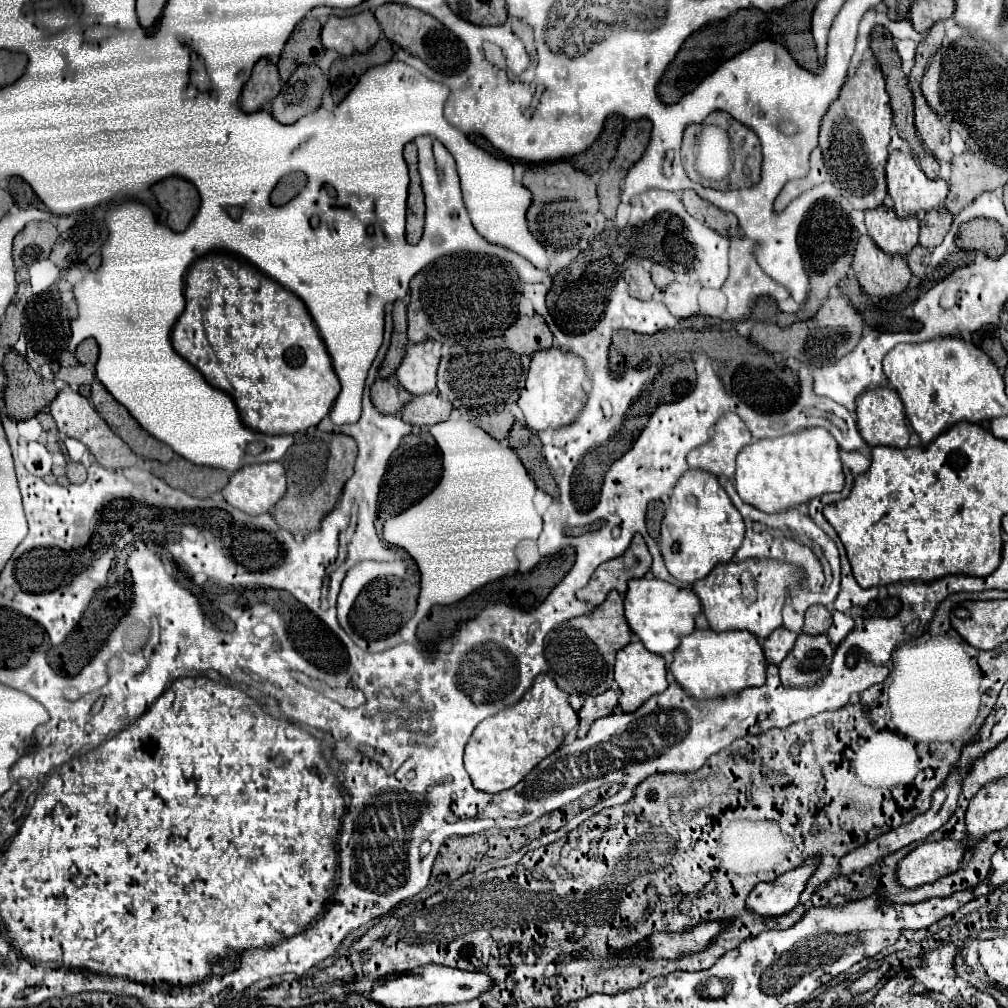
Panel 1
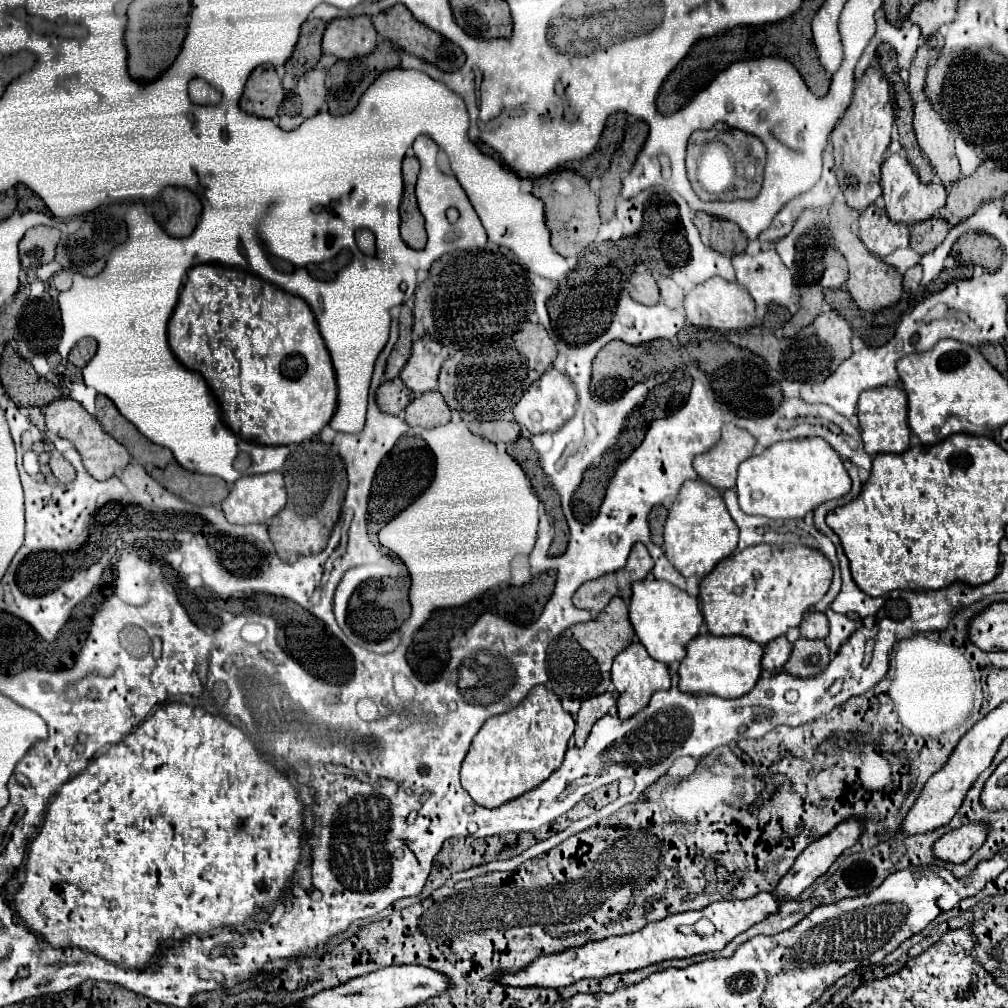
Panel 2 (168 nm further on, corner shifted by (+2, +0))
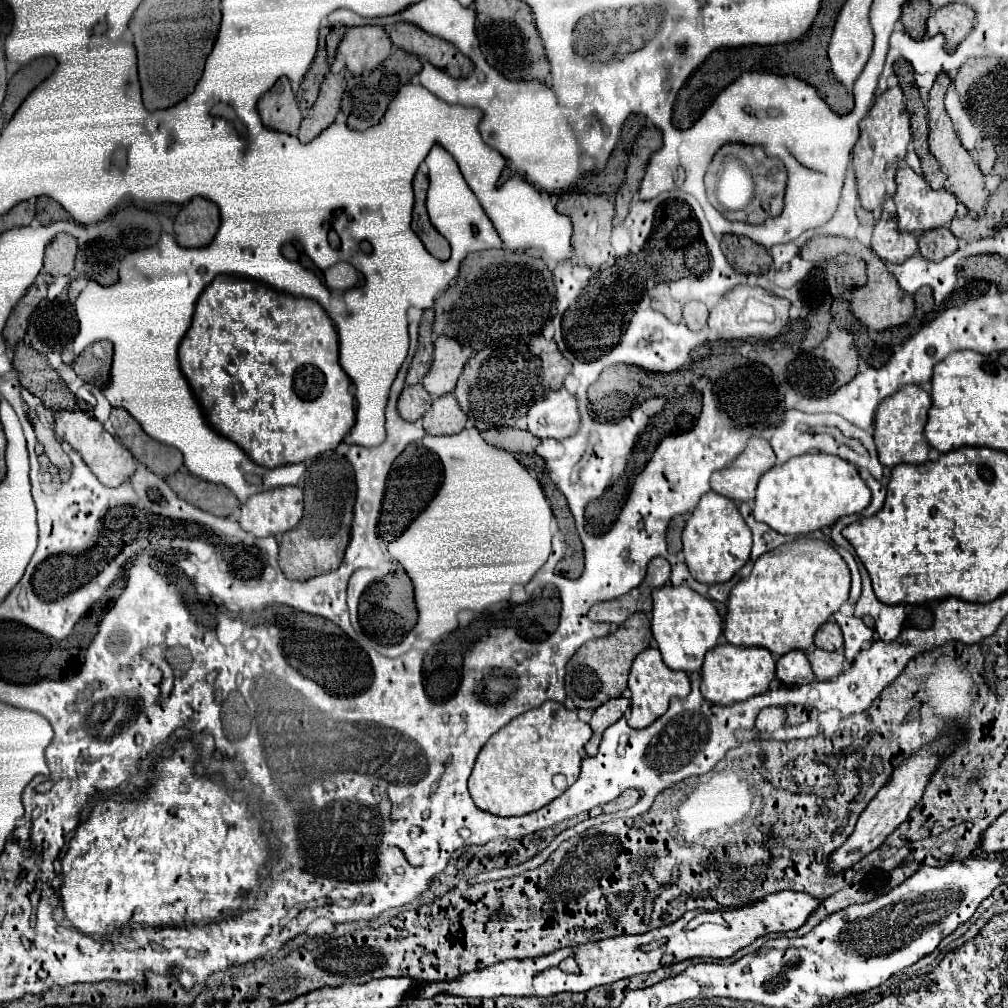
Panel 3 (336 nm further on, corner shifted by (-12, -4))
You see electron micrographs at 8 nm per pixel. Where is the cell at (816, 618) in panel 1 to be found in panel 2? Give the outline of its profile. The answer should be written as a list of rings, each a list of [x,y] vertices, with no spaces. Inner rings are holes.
[[[810,611],[800,623],[800,637],[804,639],[826,639],[828,637],[828,619],[824,613]]]

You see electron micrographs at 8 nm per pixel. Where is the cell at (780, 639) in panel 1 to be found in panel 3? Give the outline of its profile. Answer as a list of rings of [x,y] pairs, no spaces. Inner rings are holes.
[[[790,651],[790,653],[782,655],[776,663],[776,677],[788,687],[812,683],[814,673],[812,673],[812,667],[806,659],[806,653],[804,651]]]

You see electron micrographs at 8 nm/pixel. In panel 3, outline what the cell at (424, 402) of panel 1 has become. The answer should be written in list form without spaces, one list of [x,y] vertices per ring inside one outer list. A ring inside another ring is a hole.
[[[452,393],[434,399],[432,407],[424,413],[424,429],[430,435],[450,435],[458,433],[466,425],[466,415],[458,407]]]

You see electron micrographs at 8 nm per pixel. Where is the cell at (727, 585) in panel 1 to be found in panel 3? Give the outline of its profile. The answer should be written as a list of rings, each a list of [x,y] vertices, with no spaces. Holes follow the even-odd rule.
[[[800,537],[754,561],[750,577],[736,583],[728,597],[724,637],[730,645],[766,647],[774,659],[812,645],[814,633],[848,599],[850,569],[842,555],[826,541]]]

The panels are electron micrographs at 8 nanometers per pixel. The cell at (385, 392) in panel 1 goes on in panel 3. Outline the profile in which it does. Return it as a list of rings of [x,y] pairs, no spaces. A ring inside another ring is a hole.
[[[420,383],[412,387],[404,387],[404,391],[398,397],[398,413],[406,421],[418,421],[430,405],[432,405],[432,397]]]

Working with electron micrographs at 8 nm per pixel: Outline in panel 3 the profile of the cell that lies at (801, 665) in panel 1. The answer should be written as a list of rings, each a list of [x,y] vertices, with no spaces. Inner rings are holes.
[[[816,649],[816,651],[808,653],[808,661],[812,665],[812,671],[814,671],[816,679],[822,679],[822,681],[838,677],[846,667],[846,659],[840,651]]]

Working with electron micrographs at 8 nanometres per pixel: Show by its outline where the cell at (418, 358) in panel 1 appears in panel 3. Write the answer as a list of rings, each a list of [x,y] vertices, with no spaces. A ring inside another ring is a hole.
[[[438,337],[434,341],[434,361],[426,377],[422,379],[424,389],[432,397],[446,395],[454,389],[458,375],[462,373],[464,363],[472,355],[470,347],[462,347],[458,341],[450,337]]]

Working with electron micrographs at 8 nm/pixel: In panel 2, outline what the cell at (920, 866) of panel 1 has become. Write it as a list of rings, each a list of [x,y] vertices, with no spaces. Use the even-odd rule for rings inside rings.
[[[970,823],[960,829],[948,831],[944,837],[940,837],[934,845],[934,855],[952,861],[952,863],[964,863],[968,861],[976,849],[986,841],[988,837],[988,827],[984,823]]]

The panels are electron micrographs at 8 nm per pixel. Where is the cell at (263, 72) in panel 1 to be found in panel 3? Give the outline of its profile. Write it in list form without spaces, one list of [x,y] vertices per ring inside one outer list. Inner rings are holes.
[[[280,77],[274,87],[262,95],[262,123],[268,129],[296,135],[300,119],[300,107],[296,103],[294,91],[290,89],[290,81]]]

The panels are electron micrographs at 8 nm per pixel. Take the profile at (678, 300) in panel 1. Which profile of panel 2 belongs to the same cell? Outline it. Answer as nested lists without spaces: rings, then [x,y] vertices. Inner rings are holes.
[[[712,277],[686,295],[686,317],[696,327],[718,331],[742,331],[756,325],[756,305],[752,295],[742,285],[728,283],[720,277]]]

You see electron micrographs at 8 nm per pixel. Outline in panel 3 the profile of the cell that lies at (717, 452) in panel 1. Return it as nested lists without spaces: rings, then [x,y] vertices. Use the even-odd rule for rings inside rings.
[[[750,437],[744,451],[730,465],[712,473],[712,491],[732,501],[750,501],[754,497],[760,475],[774,463],[776,455],[770,443],[760,437]]]

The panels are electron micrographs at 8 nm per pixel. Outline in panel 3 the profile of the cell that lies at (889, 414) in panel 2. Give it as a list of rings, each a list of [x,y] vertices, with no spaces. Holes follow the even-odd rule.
[[[916,385],[902,387],[894,395],[886,397],[876,411],[874,417],[874,441],[878,449],[880,463],[886,467],[894,467],[900,463],[924,463],[928,459],[930,445],[924,437],[924,425],[926,425],[926,415],[930,409],[930,395]]]

